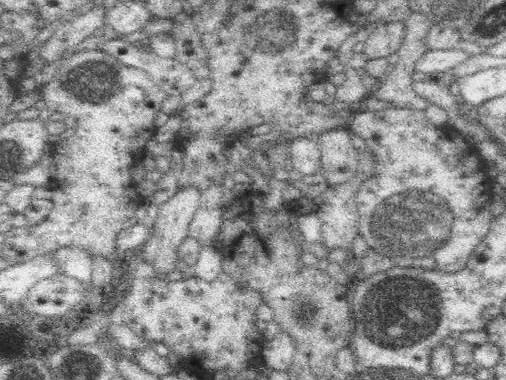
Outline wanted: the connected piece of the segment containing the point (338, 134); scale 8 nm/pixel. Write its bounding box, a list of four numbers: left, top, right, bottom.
[315,128,360,186]

